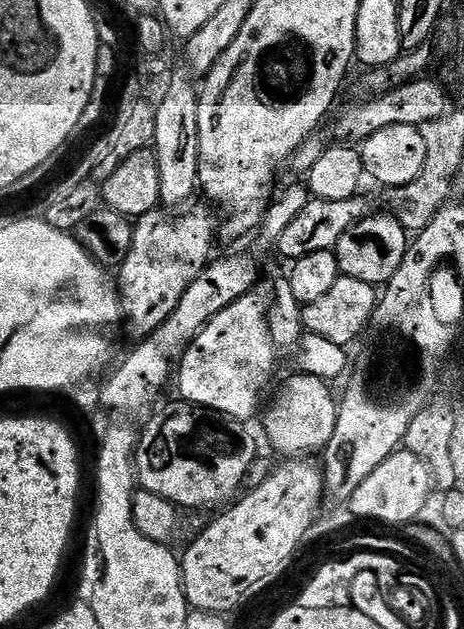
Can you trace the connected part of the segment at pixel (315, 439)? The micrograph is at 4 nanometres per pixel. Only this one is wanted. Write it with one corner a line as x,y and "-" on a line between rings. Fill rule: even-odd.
293,374
282,386
273,400
273,405
266,407
265,436
277,452
285,456
297,456
300,452
320,453
331,442
334,421
338,418
339,404
335,399
334,389
326,381
314,376

